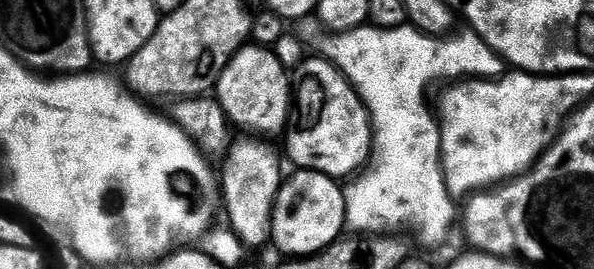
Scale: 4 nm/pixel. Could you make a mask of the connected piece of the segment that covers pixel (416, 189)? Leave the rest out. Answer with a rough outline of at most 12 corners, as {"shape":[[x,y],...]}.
{"shape":[[472,30],[314,40],[370,115],[346,228],[434,248],[454,224],[430,80],[497,78]]}

